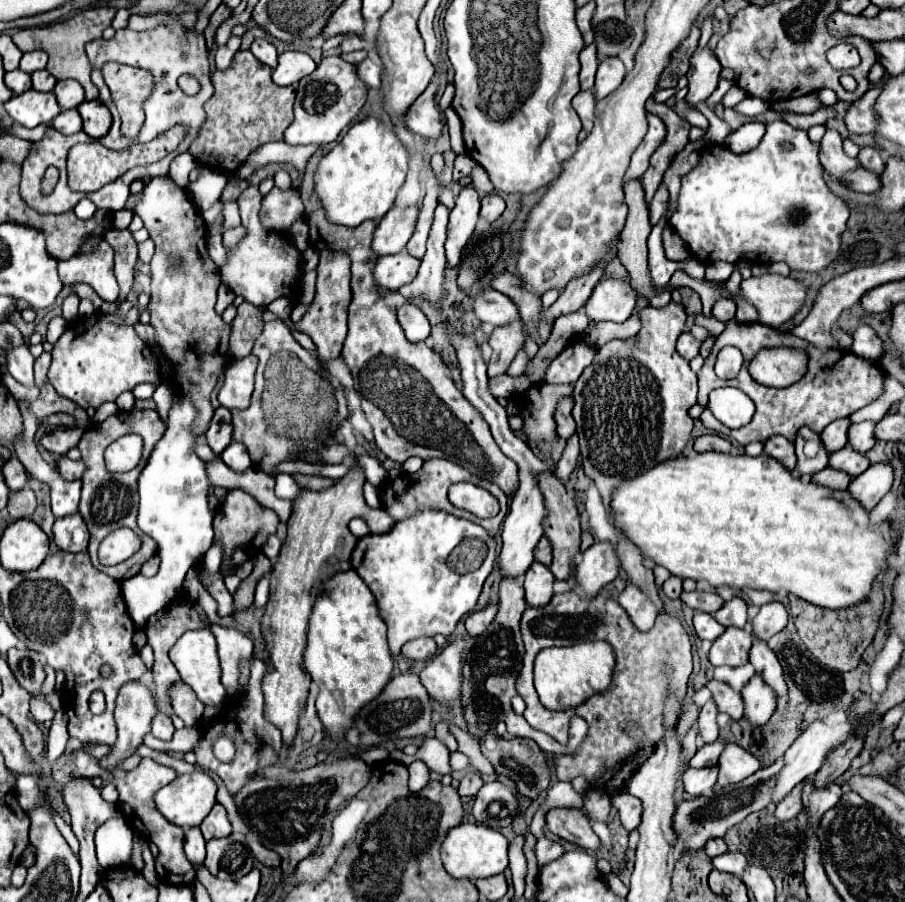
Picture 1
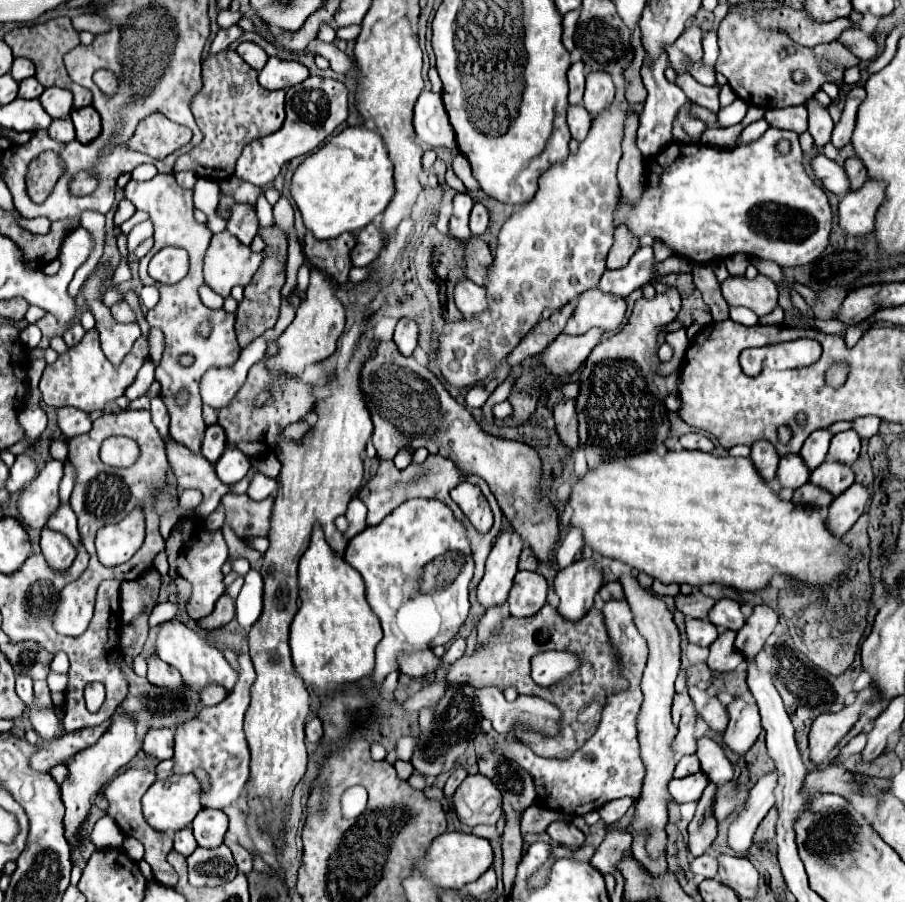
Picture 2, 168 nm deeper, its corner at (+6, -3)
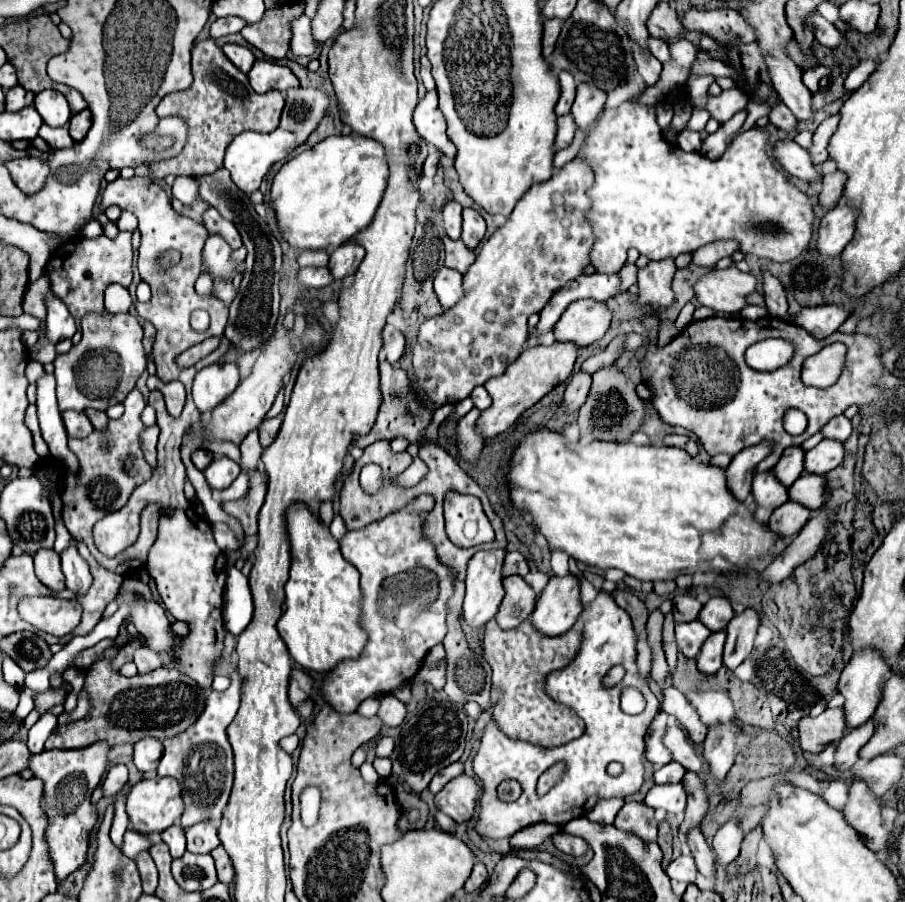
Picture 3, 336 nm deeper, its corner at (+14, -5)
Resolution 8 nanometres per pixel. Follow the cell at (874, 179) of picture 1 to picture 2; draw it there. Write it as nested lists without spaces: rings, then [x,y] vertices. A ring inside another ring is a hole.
[[[815,155],[811,159],[811,167],[815,171],[815,177],[831,193],[839,195],[839,193],[847,193],[849,191],[849,179],[845,175],[845,169],[841,165],[837,165],[835,161],[827,159],[825,155]]]

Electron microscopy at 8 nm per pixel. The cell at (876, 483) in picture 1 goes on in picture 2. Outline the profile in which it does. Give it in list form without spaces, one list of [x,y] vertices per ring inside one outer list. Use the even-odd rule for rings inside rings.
[[[851,485],[845,493],[833,499],[829,505],[829,515],[827,515],[827,529],[835,533],[835,537],[843,537],[855,521],[861,517],[865,511],[867,501],[871,499],[871,491],[865,489],[863,485]]]

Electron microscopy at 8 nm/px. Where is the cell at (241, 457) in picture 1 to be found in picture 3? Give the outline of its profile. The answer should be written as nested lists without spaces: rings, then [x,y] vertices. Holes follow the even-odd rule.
[[[217,457],[217,459],[211,461],[211,465],[203,473],[207,477],[207,483],[213,489],[227,489],[237,479],[241,469],[229,457]]]

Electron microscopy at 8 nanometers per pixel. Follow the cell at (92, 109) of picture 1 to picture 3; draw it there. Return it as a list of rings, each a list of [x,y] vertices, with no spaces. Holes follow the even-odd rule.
[[[85,109],[85,111],[81,111],[81,113],[75,113],[75,115],[71,117],[69,125],[71,125],[71,137],[73,137],[75,141],[81,141],[81,139],[87,135],[89,127],[91,127],[91,111]]]

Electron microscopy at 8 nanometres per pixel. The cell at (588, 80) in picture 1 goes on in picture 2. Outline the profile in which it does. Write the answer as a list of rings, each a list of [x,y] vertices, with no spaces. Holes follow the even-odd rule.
[[[581,61],[573,63],[569,69],[569,105],[579,105],[583,101],[585,89],[585,67]]]

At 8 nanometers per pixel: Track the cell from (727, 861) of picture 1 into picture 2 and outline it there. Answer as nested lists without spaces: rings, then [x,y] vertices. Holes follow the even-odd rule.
[[[707,853],[701,857],[693,857],[689,863],[689,869],[693,875],[697,875],[701,879],[715,879],[717,877],[717,859]]]

